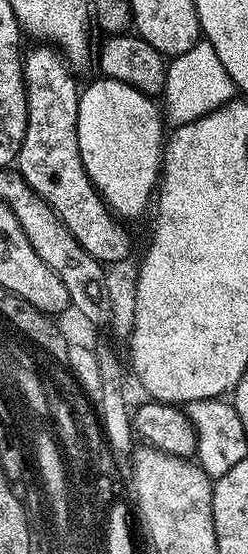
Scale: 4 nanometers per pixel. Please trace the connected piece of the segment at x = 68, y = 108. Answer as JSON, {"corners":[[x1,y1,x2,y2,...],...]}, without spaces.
{"corners":[[38,44,35,50,27,49,22,63,22,78,26,81,26,131,16,159,16,169,28,185,54,210,68,232,98,262,122,262,130,254,130,234,123,223,112,213,106,201,98,194,80,156,78,143,78,99,80,86,70,75,67,59,53,45]]}

